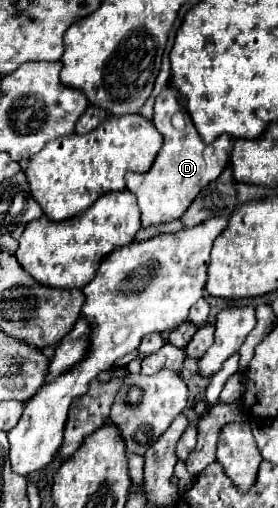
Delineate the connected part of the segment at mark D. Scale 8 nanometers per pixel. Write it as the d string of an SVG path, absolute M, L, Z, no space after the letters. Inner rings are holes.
M164 88L162 94L156 98L154 120L152 120L164 138L162 150L158 152L152 168L146 174L128 172L126 176L126 188L138 198L144 228L178 220L186 212L186 208L192 204L192 200L200 194L200 190L210 182L214 182L228 164L230 136L220 136L220 140L216 140L214 144L204 144L190 118L186 118L184 132L174 130L170 118L180 110L182 108L178 104L176 90Z

